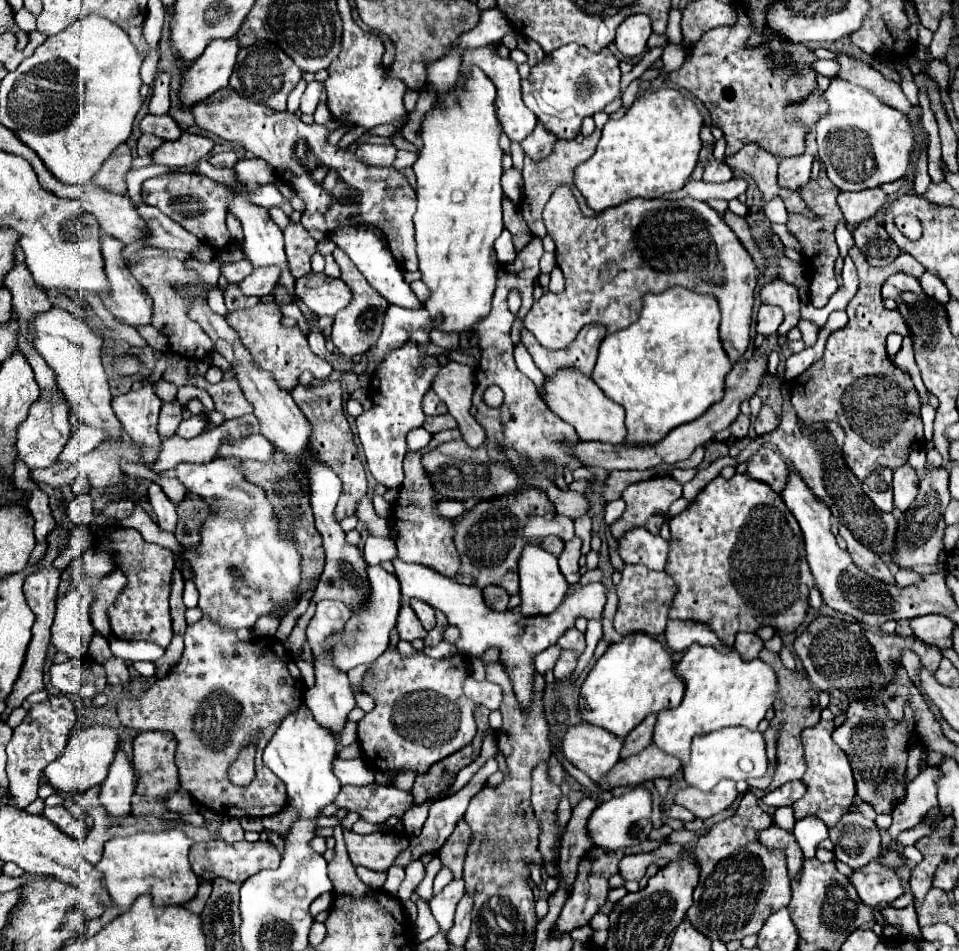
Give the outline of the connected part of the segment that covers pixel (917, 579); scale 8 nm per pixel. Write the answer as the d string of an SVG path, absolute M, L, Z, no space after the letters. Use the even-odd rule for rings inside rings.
M902 568L902 570L896 572L896 584L898 586L914 586L914 584L920 584L922 580L924 580L924 576L918 574L918 572L914 572L914 570Z

